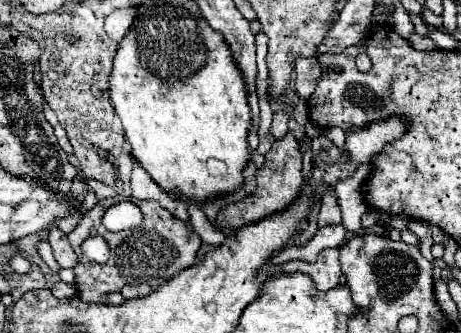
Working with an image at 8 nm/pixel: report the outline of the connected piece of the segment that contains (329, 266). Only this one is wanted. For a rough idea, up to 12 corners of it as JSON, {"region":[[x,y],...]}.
{"region":[[338,249],[320,251],[316,263],[288,261],[280,273],[304,273],[318,291],[342,275]]}

